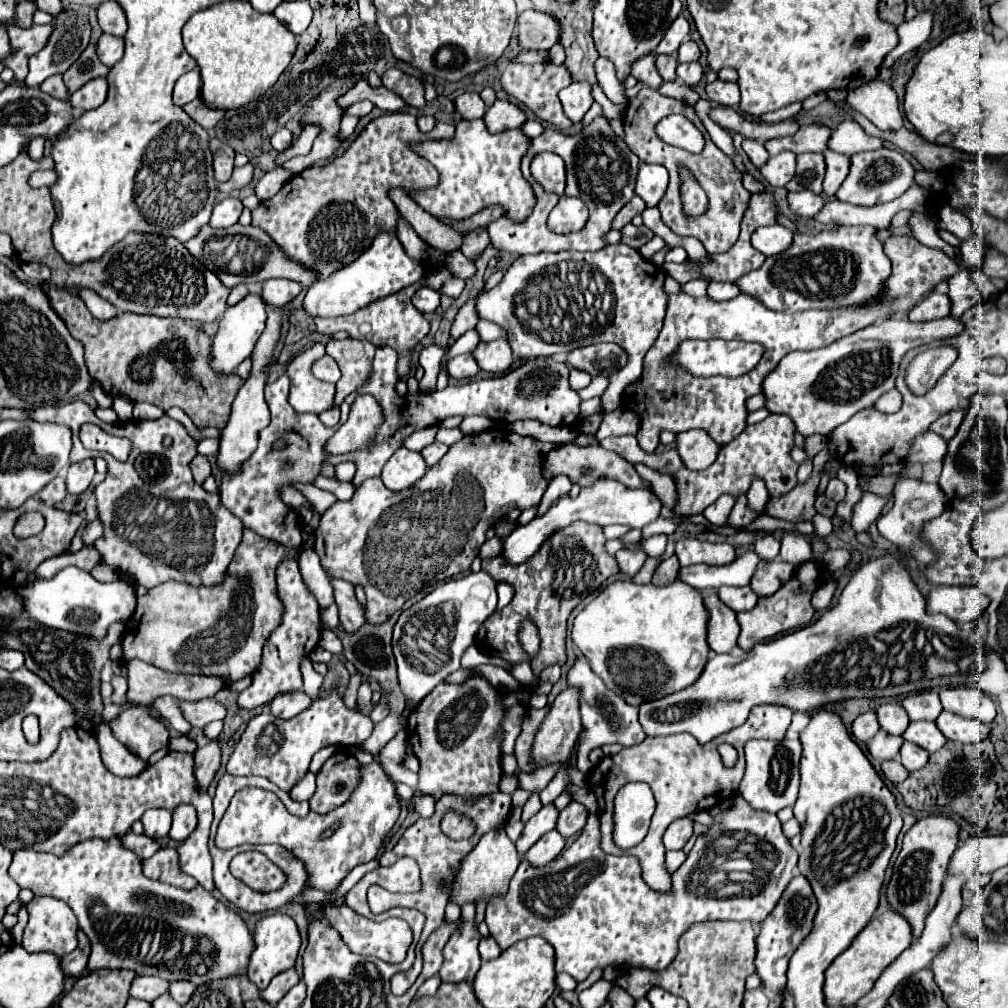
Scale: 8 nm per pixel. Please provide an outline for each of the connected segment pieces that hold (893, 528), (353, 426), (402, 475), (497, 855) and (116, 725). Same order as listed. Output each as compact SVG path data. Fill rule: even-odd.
M898 477L898 481L894 483L894 493L896 493L894 507L878 519L878 531L882 537L910 551L912 543L920 541L918 533L920 533L922 523L938 517L946 509L946 495L942 495L942 489L938 487L938 483L926 483L926 481L908 479L908 477Z
M358 395L350 407L348 421L328 441L328 451L348 453L370 443L378 425L382 423L382 409L372 395Z
M400 447L384 465L382 481L388 489L402 491L414 485L426 473L426 469L428 465L418 451L408 451L406 447Z
M498 827L490 833L486 833L480 843L472 849L472 853L462 861L462 867L454 879L454 887L450 891L450 901L456 901L458 905L464 905L466 901L476 903L478 899L486 899L492 895L504 895L508 889L508 881L518 869L520 855L514 847L514 843L508 839L506 833L498 833L504 827Z
M132 707L108 721L114 737L142 759L168 745L168 729L148 715L144 707Z

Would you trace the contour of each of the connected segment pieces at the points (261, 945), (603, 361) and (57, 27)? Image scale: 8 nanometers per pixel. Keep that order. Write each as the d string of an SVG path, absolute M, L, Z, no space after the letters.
M272 913L272 915L264 915L258 923L256 923L256 931L254 931L254 949L250 953L248 959L248 979L258 987L264 989L270 979L286 969L292 969L296 963L296 955L300 949L300 933L296 929L296 923L292 917L284 915L284 913Z
M598 343L588 347L578 347L568 353L568 365L596 375L612 375L626 365L626 353L616 343Z
M64 5L64 9L54 15L54 31L46 43L46 47L30 57L30 73L26 77L26 87L38 87L42 83L42 79L48 79L50 75L56 73L64 73L70 69L70 65L80 57L80 53L88 47L90 43L90 23L88 17L84 13L80 13L78 5Z

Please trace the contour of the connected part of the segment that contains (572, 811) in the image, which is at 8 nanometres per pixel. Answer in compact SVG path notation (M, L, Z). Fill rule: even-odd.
M572 801L566 809L560 811L556 831L560 831L564 837L570 837L570 835L582 831L582 827L586 823L586 817L588 817L586 807L582 803L578 803L578 801Z

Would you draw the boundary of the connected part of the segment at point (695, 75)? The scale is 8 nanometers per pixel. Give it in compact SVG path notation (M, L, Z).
M682 63L678 65L678 79L684 83L684 85L696 85L700 79L702 79L702 67L700 63Z

